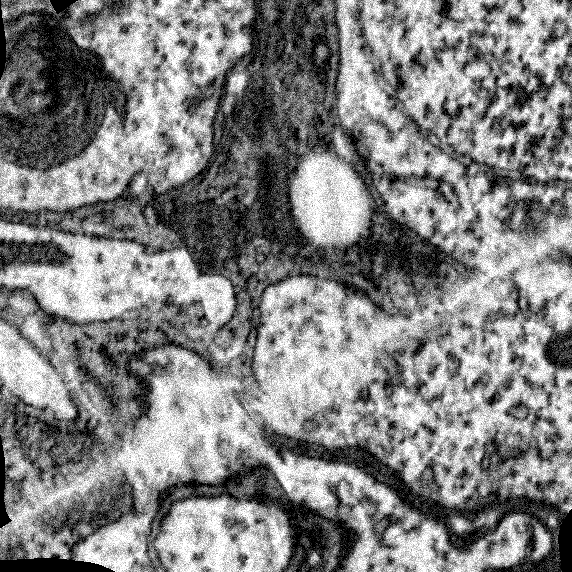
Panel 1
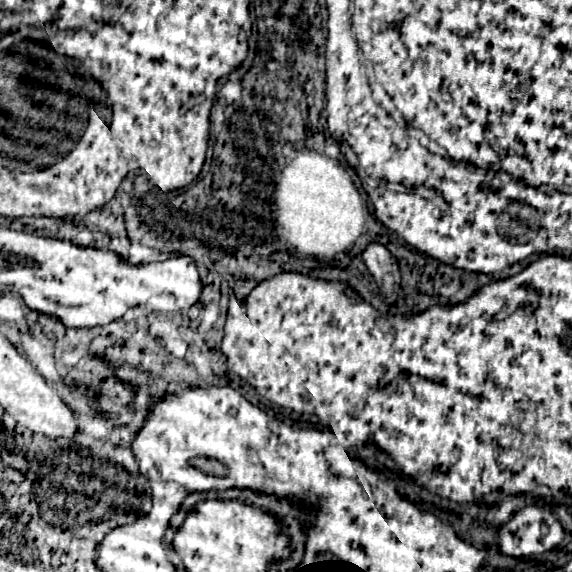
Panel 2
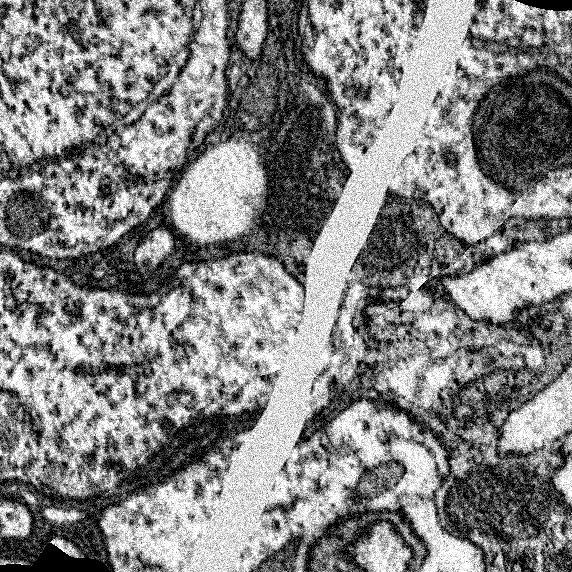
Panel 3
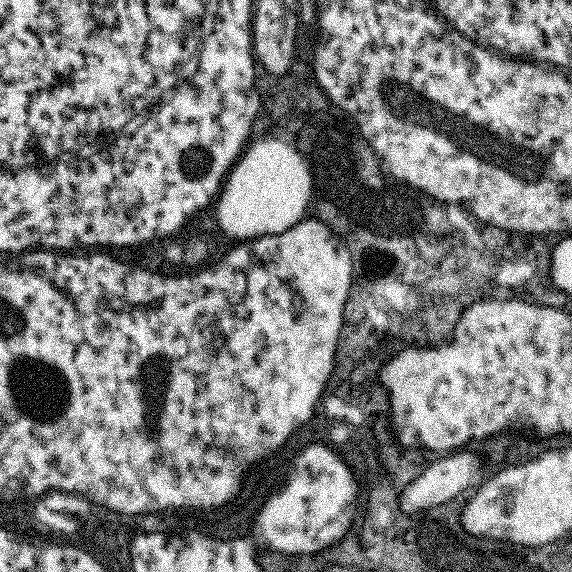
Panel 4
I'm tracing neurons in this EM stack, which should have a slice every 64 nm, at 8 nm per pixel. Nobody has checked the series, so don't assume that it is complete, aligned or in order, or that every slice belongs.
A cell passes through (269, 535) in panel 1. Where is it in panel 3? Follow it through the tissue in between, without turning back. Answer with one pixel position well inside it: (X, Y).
(382, 554)

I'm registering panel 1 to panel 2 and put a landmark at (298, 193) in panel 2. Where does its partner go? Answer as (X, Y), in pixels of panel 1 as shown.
(308, 188)

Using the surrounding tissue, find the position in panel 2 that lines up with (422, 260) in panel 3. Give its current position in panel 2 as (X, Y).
(130, 231)

